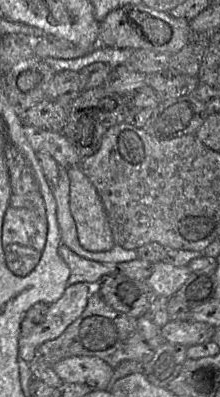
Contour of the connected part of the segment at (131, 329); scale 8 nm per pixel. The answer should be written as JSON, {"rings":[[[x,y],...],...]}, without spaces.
{"rings":[[[94,291],[82,314],[58,338],[37,348],[36,361],[52,366],[65,358],[86,356],[100,358],[115,368],[127,360],[146,364],[152,360],[154,352],[138,329],[138,319],[114,310]]]}

